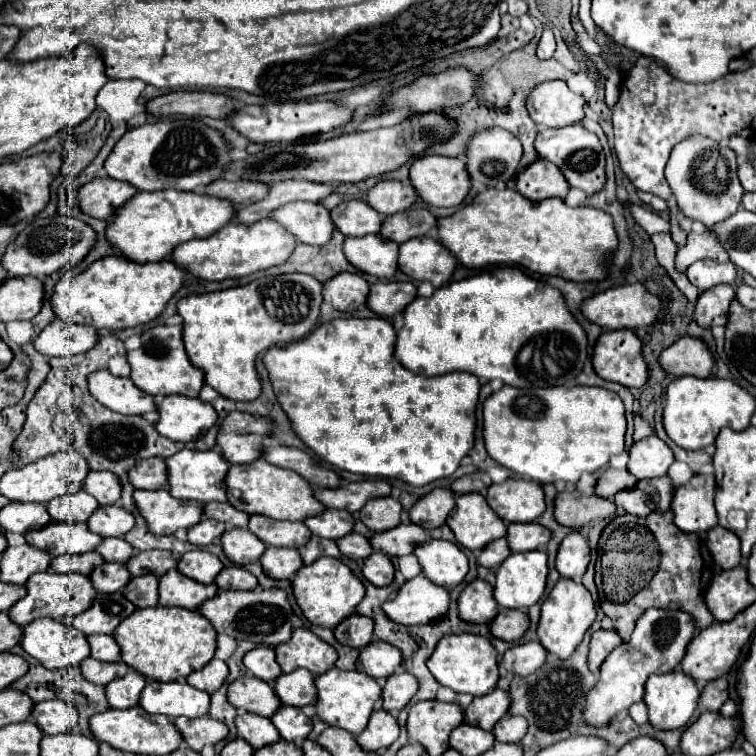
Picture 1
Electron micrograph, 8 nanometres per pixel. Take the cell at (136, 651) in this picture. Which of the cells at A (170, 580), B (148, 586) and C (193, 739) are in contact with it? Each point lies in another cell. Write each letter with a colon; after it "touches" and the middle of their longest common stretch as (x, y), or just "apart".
A: touches (178, 606)
B: touches (147, 607)
C: apart

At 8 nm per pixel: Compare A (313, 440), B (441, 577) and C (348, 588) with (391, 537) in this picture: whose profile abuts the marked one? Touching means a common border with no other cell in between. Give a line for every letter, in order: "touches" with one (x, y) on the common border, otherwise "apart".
A: apart
B: touches (419, 544)
C: apart

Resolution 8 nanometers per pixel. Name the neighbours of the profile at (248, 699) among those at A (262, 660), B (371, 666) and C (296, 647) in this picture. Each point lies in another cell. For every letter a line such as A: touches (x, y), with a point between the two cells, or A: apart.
A: touches (259, 678)
B: apart
C: apart

